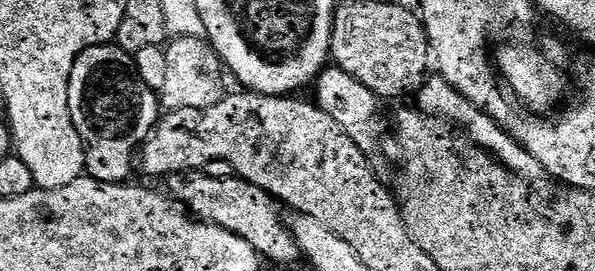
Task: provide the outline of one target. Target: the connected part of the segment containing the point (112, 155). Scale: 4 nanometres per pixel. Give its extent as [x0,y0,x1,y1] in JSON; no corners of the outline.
[69,43,159,185]

